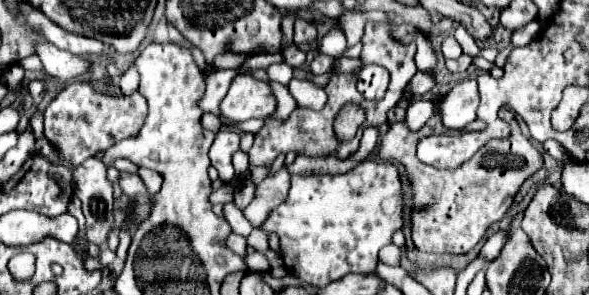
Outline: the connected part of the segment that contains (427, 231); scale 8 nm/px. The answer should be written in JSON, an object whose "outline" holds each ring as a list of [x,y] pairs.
{"outline":[[[505,113],[505,121],[511,125],[511,135],[507,139],[491,139],[457,169],[435,169],[421,163],[415,155],[417,141],[427,133],[435,133],[439,129],[437,125],[427,125],[421,131],[411,131],[405,123],[391,123],[389,131],[381,139],[379,157],[385,161],[397,161],[407,169],[407,179],[413,191],[411,239],[417,251],[471,251],[483,239],[489,225],[505,217],[521,185],[543,167],[543,155],[521,133],[515,113]]]}

